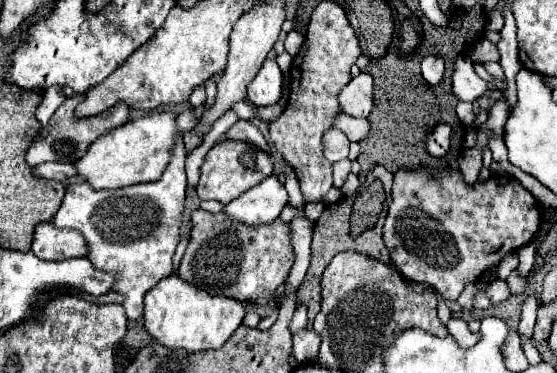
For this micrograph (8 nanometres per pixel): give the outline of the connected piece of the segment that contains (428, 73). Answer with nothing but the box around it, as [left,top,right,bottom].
[421,56,445,86]

